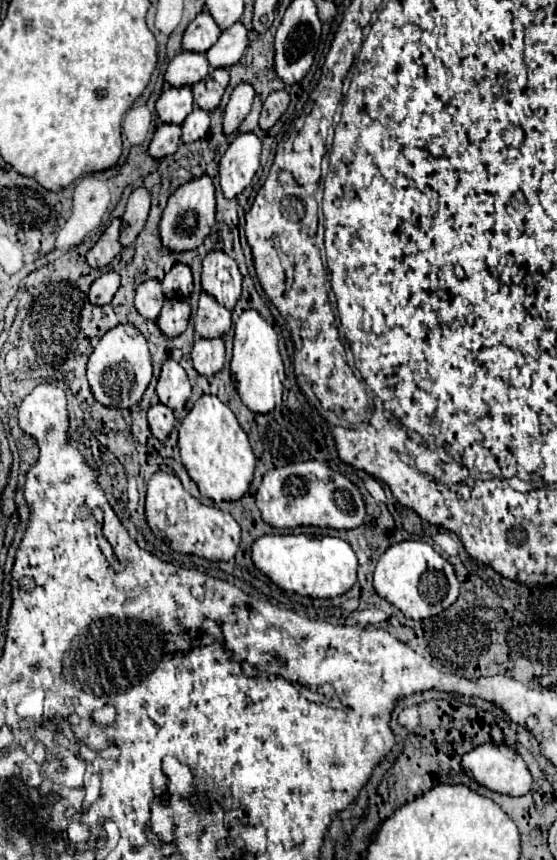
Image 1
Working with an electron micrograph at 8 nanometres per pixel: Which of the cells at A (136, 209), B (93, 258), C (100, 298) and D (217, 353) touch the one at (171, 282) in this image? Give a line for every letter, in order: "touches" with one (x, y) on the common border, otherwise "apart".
A: apart
B: apart
C: apart
D: apart

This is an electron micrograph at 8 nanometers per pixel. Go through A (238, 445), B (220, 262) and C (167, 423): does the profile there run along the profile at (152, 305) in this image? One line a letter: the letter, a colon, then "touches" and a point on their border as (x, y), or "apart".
A: apart
B: apart
C: apart

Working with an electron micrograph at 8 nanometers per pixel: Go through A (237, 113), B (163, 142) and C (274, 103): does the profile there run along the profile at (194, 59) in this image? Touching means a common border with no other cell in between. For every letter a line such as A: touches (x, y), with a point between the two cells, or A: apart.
A: apart
B: apart
C: apart

